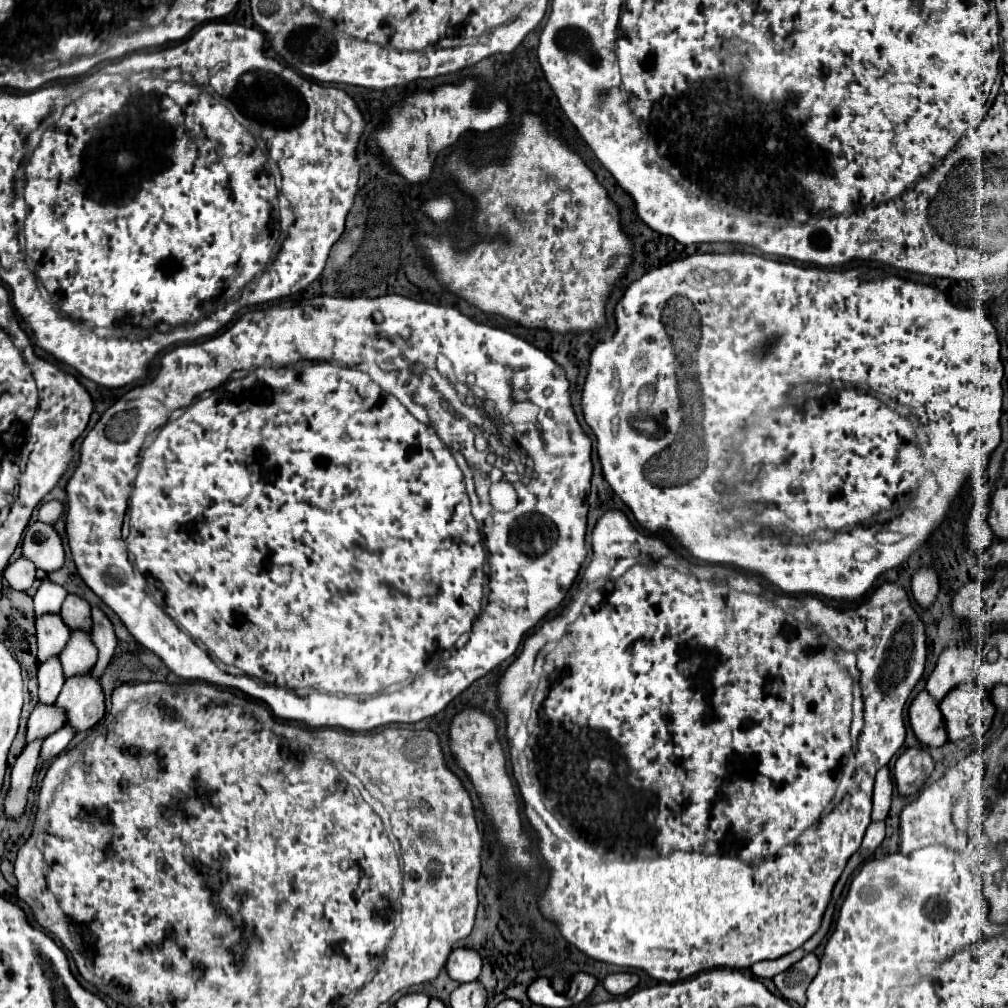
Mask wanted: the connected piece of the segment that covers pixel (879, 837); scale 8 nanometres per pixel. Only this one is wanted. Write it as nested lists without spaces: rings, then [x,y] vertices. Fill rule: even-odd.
[[[872,822],[864,834],[864,842],[860,846],[860,850],[864,852],[864,856],[872,856],[874,850],[882,844],[884,840],[884,822]]]

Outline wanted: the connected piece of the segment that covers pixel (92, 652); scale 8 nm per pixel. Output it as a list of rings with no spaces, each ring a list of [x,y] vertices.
[[[70,634],[70,642],[66,644],[66,650],[62,650],[60,654],[64,676],[70,678],[92,670],[96,658],[98,658],[98,650],[90,634]]]

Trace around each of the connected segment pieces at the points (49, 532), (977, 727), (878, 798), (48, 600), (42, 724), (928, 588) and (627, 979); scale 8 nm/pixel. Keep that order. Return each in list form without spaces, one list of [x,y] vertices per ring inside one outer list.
[[[34,522],[22,540],[22,554],[46,572],[58,570],[64,564],[64,546],[60,534],[54,526],[44,522]]]
[[[964,682],[956,686],[940,702],[950,740],[962,740],[970,734],[984,734],[996,714],[992,698],[976,684]]]
[[[884,766],[876,774],[876,786],[874,786],[874,810],[872,810],[872,820],[884,820],[890,812],[890,800],[892,800],[892,774],[890,768]]]
[[[44,580],[40,584],[40,588],[36,590],[36,594],[34,594],[34,610],[36,610],[36,614],[60,612],[66,594],[68,592],[60,584],[54,584],[50,580]]]
[[[36,704],[34,712],[28,718],[26,740],[30,742],[30,740],[36,740],[36,738],[46,738],[64,724],[66,724],[66,714],[62,714],[62,710],[58,710],[54,704],[52,706]]]
[[[922,566],[912,576],[912,594],[916,602],[928,608],[938,594],[938,574],[932,566]]]
[[[628,972],[608,974],[602,984],[604,984],[604,988],[606,988],[610,994],[620,996],[620,994],[630,992],[630,990],[638,984],[638,976],[636,976],[636,974],[628,974]]]

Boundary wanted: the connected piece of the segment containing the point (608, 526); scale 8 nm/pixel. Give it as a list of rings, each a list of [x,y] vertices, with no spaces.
[[[608,510],[604,512],[604,516],[598,518],[594,530],[592,530],[592,558],[584,570],[584,576],[582,576],[582,586],[596,580],[596,578],[604,578],[606,574],[612,572],[614,564],[618,558],[628,558],[628,556],[638,556],[638,554],[650,554],[652,558],[660,558],[664,554],[668,554],[668,544],[664,542],[664,538],[660,536],[654,536],[656,542],[652,542],[650,538],[646,540],[648,534],[642,534],[640,530],[634,528],[634,524],[628,520],[628,516],[620,510]]]

